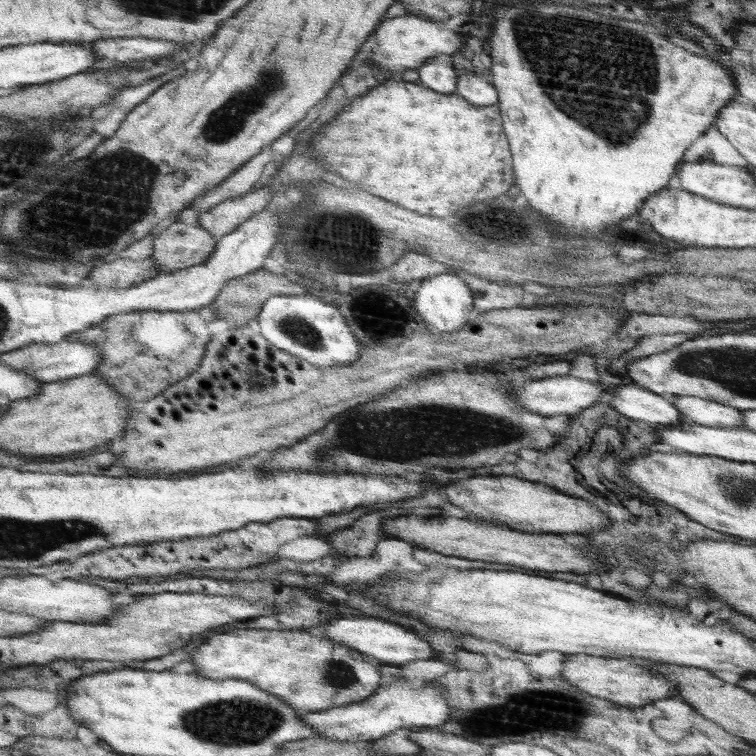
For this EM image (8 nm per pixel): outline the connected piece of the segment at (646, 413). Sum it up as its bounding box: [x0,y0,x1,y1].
[608,385,691,426]

